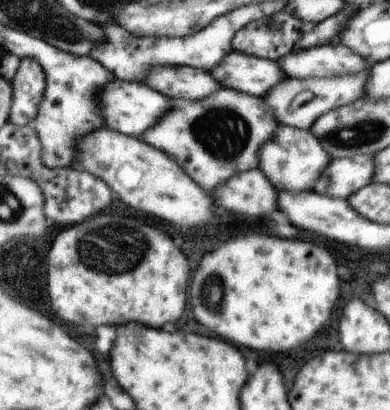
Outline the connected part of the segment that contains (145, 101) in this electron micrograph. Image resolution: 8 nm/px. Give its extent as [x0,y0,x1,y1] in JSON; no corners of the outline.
[99,79,172,138]

